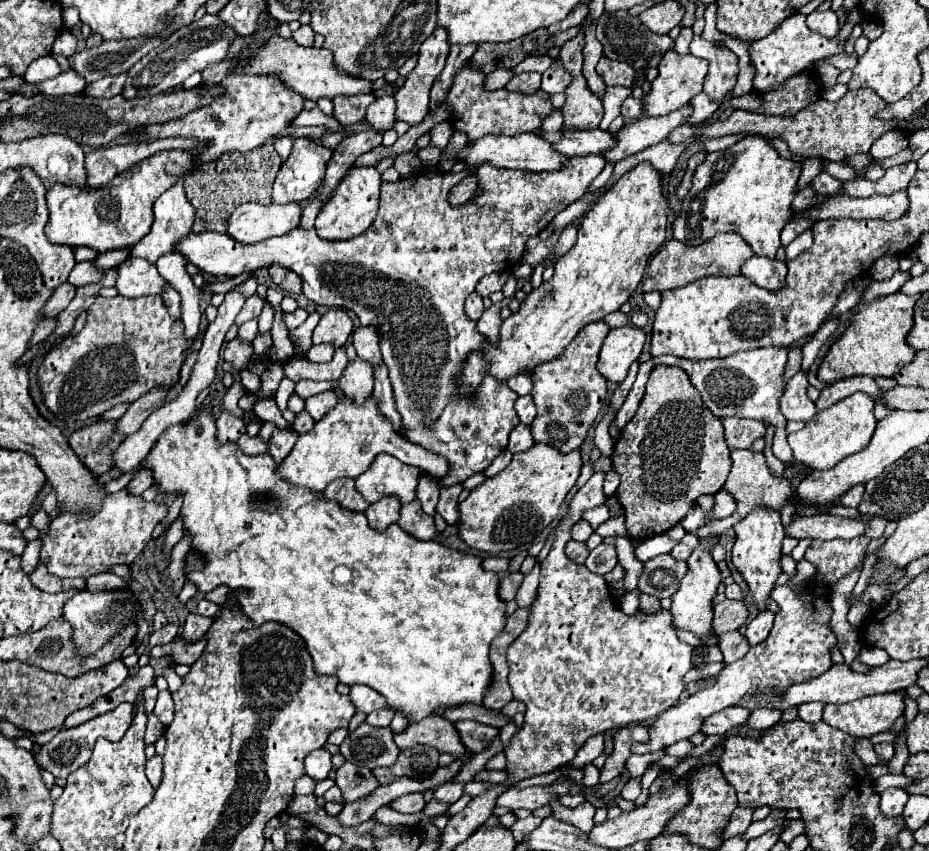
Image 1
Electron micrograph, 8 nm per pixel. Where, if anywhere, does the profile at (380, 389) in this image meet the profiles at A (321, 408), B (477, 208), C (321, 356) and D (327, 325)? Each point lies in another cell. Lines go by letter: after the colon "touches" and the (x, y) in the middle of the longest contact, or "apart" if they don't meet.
A: apart
B: touches (392, 394)
C: apart
D: apart

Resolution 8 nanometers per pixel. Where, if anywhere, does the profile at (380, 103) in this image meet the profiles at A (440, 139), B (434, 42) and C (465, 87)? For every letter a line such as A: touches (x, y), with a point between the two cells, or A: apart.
A: apart
B: touches (395, 108)
C: apart

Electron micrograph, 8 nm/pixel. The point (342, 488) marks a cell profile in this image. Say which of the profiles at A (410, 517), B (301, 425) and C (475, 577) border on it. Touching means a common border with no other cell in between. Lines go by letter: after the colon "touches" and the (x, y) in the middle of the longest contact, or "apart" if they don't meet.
A: apart
B: apart
C: touches (340, 505)

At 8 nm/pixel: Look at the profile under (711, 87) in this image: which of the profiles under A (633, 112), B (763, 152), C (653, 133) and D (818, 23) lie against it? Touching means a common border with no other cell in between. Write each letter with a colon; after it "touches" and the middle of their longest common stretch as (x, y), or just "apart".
A: apart
B: apart
C: apart
D: apart

